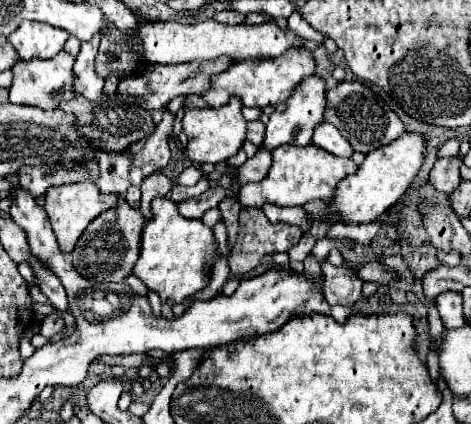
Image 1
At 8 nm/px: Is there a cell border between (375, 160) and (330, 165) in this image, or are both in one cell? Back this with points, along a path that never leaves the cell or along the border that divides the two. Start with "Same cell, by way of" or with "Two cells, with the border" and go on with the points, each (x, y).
Two cells, with the border (329, 200), (332, 200), (335, 197), (335, 192), (338, 183), (340, 183), (342, 179), (348, 178), (350, 175), (356, 174), (359, 166)

